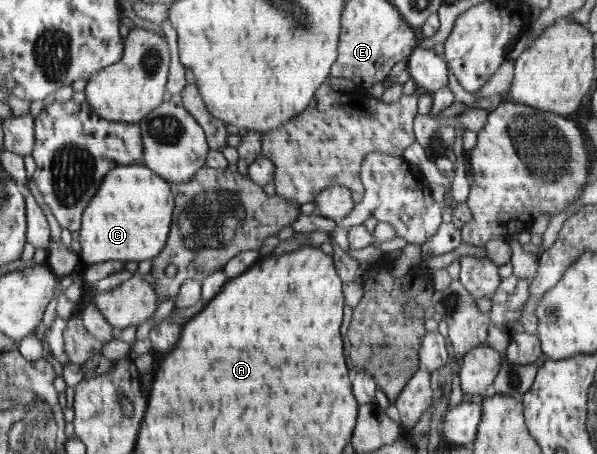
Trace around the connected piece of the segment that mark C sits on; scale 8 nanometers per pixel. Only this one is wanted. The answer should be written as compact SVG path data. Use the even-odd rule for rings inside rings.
M132 164L110 170L94 196L94 204L86 208L80 232L82 265L93 265L109 260L140 262L158 256L166 245L171 230L174 208L173 185L156 176L146 165Z

